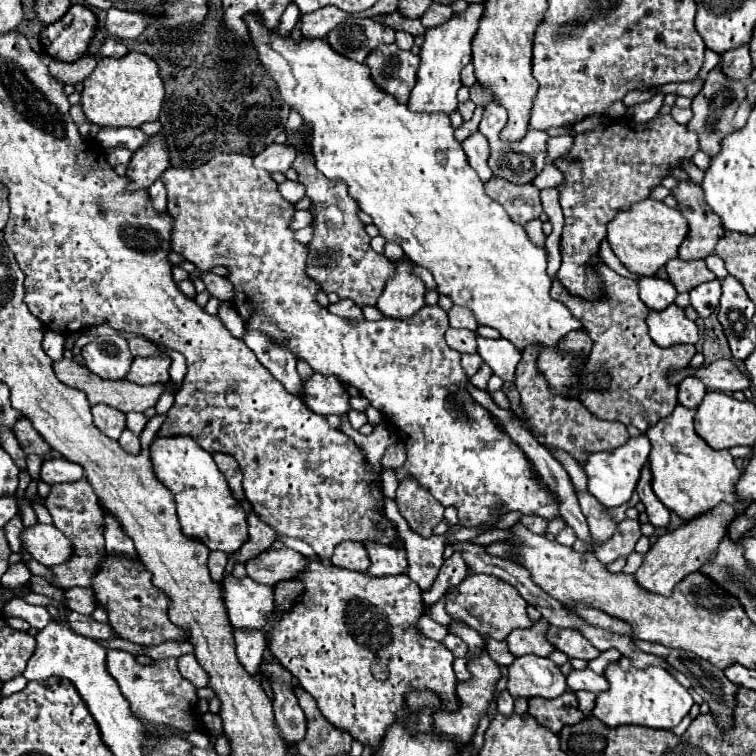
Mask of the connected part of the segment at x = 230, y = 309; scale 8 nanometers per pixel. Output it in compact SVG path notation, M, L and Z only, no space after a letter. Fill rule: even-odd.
M222 301L220 309L218 309L218 317L222 319L222 323L226 325L226 329L234 335L234 337L242 337L244 335L244 325L240 315L236 313L234 305L230 301Z

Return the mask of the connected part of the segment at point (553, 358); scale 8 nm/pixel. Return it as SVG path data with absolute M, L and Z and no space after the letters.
M258 13L246 15L246 25L248 25L250 41L252 41L252 45L254 45L256 53L258 53L258 61L264 65L266 73L270 75L270 79L274 79L274 83L276 83L276 87L278 87L278 91L280 91L280 97L290 105L290 109L294 109L296 113L300 113L300 117L304 119L304 125L308 127L308 131L306 131L304 137L306 137L308 147L310 147L310 151L312 151L312 155L314 155L314 161L316 161L318 171L324 173L328 179L342 179L342 181L346 181L346 185L348 185L348 195L350 195L354 201L358 201L358 207L360 207L364 213L368 213L368 215L372 217L372 221L374 221L374 225L378 227L380 235L382 235L386 241L390 241L390 243L398 243L398 245L404 249L406 257L408 257L412 263L420 265L420 267L426 267L426 269L434 275L436 285L438 285L438 293L448 295L448 297L454 301L454 305L462 305L462 307L472 309L472 313L474 313L474 317L476 317L476 321L478 321L480 325L488 325L488 327L498 329L500 335L506 337L506 339L510 339L518 349L524 349L524 347L530 345L530 343L540 343L540 345L544 345L544 349L542 349L540 355L538 355L538 369L544 373L544 377L546 377L546 381L550 383L552 391L554 391L554 393L562 393L562 395L570 395L570 397L578 397L578 389L576 389L576 387L578 387L578 383L580 383L582 363L580 363L578 359L574 359L570 353L560 353L560 351L556 349L556 345L558 345L558 341L560 341L566 333L570 333L572 329L580 329L582 325L580 325L580 321L570 313L570 309L564 307L564 303L560 303L560 301L556 301L556 299L550 297L550 285L552 285L552 281L550 281L550 277L546 275L546 253L544 253L544 249L542 249L542 247L536 247L534 243L530 243L530 239L528 239L524 227L522 227L522 225L516 225L516 223L508 217L508 213L484 193L484 183L482 183L480 177L474 173L474 169L468 165L466 155L464 155L464 151L462 151L462 145L460 145L460 141L456 141L456 137L454 137L454 127L452 127L452 123L450 123L450 117L448 117L448 115L442 115L442 113L434 113L434 115L430 115L430 113L412 113L406 105L398 103L392 95L386 95L378 85L374 85L374 81L370 79L370 69L368 69L364 63L358 63L358 61L354 61L354 59L346 59L344 55L338 55L330 45L326 45L326 39L306 39L306 37L302 37L300 41L294 41L292 35L280 35L278 29L268 29L268 27L264 27L262 17L260 17Z

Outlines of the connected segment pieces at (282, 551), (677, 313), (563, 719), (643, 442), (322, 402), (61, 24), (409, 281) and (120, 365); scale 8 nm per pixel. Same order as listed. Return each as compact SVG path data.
M288 547L268 549L258 557L246 561L248 577L258 577L264 585L276 585L282 579L290 579L304 569L306 559Z
M670 305L662 311L650 311L646 317L650 337L660 347L670 347L676 343L696 343L698 341L698 327L690 321L682 307Z
M572 691L562 693L558 699L530 699L528 713L534 715L552 733L560 733L562 727L586 719L586 715L578 709L578 697Z
M646 435L628 439L628 443L610 451L592 453L584 467L588 475L588 491L606 507L618 507L618 505L628 503L638 485L642 467L648 463L648 453L650 453L650 441Z
M320 373L312 375L306 383L304 403L318 415L346 415L350 411L350 393L338 377L322 377Z
M72 5L58 23L46 25L40 33L42 49L54 59L74 61L86 55L98 27L96 15L84 5Z
M410 261L396 263L396 275L386 283L376 309L390 319L408 319L424 305L424 283L410 273Z
M112 335L112 341L104 343L104 341L94 341L82 347L82 357L86 361L86 367L100 375L102 379L124 379L130 363L132 363L132 355L130 349L126 347L126 337L122 335Z

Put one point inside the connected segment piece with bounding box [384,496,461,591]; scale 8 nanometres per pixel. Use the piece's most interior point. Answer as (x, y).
(425, 554)

